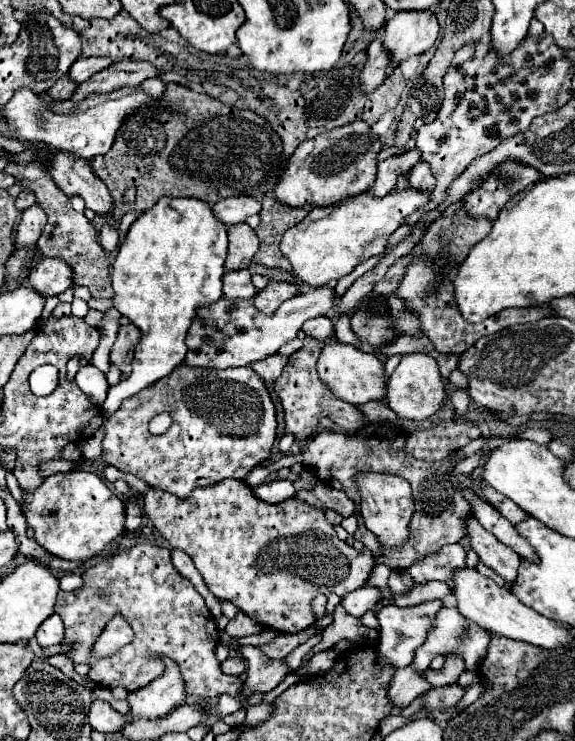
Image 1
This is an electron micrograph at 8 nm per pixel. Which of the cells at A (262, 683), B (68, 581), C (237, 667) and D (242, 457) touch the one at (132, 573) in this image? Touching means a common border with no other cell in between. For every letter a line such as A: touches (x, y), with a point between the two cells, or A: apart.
A: touches (240, 687)
B: touches (75, 588)
C: touches (228, 674)
D: apart

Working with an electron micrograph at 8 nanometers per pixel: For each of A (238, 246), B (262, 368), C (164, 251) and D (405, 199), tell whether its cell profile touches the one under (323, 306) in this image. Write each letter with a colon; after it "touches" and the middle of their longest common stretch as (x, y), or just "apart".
A: apart
B: touches (263, 358)
C: touches (191, 324)
D: touches (315, 287)

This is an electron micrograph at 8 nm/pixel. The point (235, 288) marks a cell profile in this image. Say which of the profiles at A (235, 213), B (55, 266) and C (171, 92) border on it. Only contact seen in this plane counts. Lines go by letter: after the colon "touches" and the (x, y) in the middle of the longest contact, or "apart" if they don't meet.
A: apart
B: apart
C: apart

